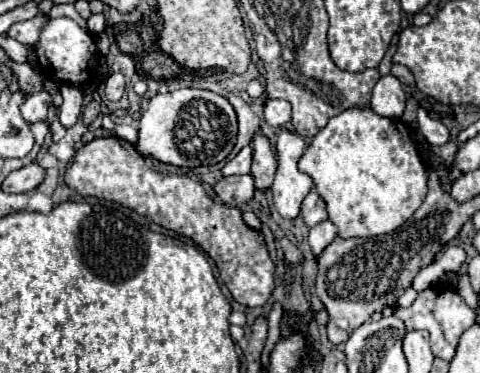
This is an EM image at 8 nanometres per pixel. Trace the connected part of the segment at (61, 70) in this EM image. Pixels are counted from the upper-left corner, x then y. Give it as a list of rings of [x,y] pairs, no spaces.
[[[47,17],[47,21],[41,27],[39,41],[35,43],[35,53],[39,63],[43,63],[43,69],[51,73],[51,77],[59,83],[71,83],[81,85],[91,77],[91,69],[95,65],[95,53],[97,45],[91,33],[83,31],[73,19],[69,17]]]

